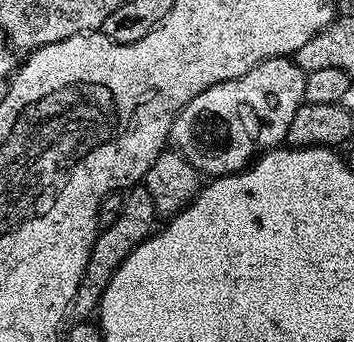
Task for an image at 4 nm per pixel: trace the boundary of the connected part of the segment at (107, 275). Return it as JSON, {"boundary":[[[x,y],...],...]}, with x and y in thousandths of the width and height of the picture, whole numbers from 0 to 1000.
{"boundary":[[[373,544],[356,558],[347,594],[342,596],[342,632],[319,643],[319,655],[288,664],[280,693],[271,696],[263,725],[251,737],[251,772],[240,772],[240,795],[223,822],[218,865],[201,880],[198,915],[223,936],[246,936],[277,909],[280,880],[297,854],[297,842],[314,816],[314,798],[347,769],[353,749],[376,737],[387,713],[398,713],[441,670],[444,629],[432,573],[401,544]]]}

